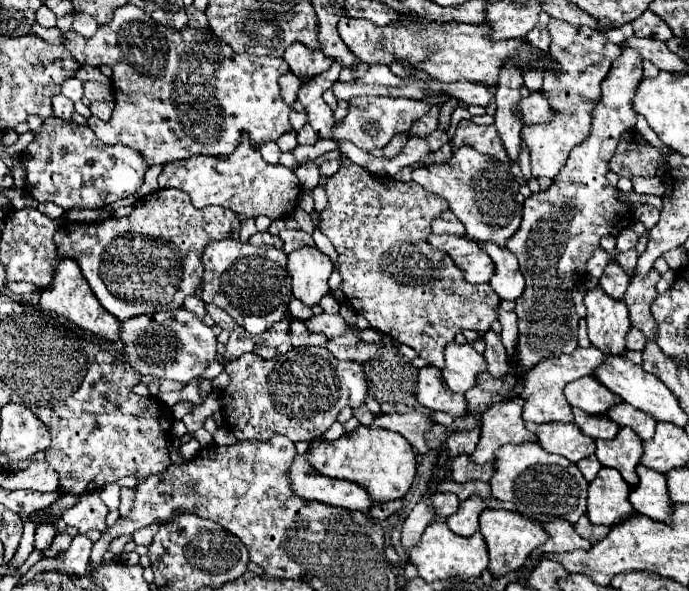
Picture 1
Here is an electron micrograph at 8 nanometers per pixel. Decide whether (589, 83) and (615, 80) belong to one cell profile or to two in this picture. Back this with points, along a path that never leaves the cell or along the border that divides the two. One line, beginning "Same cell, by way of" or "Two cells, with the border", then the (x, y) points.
Two cells, with the border (591, 123), (591, 112), (594, 112), (595, 104), (599, 103), (599, 96), (601, 96), (602, 81), (610, 72), (612, 63), (621, 55), (622, 47)

